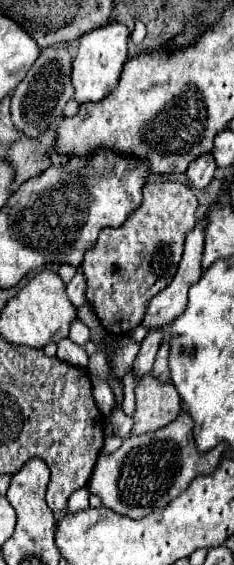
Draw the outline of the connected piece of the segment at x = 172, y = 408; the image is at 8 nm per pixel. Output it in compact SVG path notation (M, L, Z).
M145 374L135 388L135 414L131 436L159 430L173 422L181 412L181 398L173 384L159 384L151 374Z

